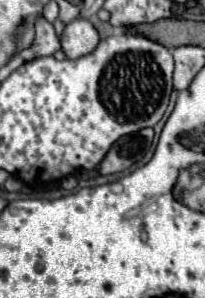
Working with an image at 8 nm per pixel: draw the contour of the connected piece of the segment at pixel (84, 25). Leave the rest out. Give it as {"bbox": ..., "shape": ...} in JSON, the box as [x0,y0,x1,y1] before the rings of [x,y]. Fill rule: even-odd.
{"bbox":[60,18,100,58],"shape":[[[76,18],[64,28],[60,42],[62,42],[62,50],[68,58],[80,58],[80,56],[90,54],[98,46],[100,36],[88,20]]]}

